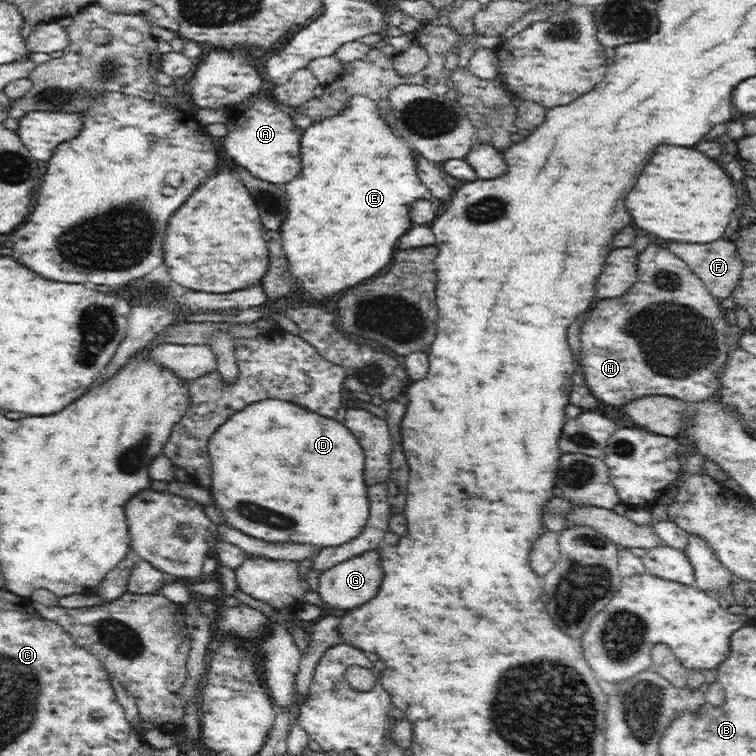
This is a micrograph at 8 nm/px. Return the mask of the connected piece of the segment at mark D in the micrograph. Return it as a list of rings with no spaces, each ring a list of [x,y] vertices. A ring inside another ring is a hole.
[[[265,398],[254,402],[250,406],[245,406],[244,410],[239,410],[238,414],[232,414],[226,422],[223,422],[217,429],[216,434],[209,438],[207,452],[211,461],[211,495],[214,496],[213,504],[222,512],[225,520],[232,527],[238,528],[242,532],[254,538],[260,538],[268,542],[310,542],[320,548],[341,545],[351,538],[357,537],[364,528],[369,515],[368,497],[366,494],[366,484],[364,484],[364,452],[354,438],[354,434],[338,420],[324,418],[320,414],[314,414],[294,402],[288,402],[276,398]]]

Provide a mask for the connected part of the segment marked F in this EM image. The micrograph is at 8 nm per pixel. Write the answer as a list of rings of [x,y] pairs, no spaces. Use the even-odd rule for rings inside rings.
[[[716,240],[709,243],[672,242],[668,246],[678,258],[681,258],[694,271],[694,274],[705,284],[714,298],[728,298],[738,286],[743,271],[743,260],[738,254],[736,245],[730,240]]]

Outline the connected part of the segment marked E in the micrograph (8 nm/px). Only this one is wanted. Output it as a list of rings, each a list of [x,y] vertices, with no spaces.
[[[355,94],[348,99],[347,105],[338,113],[322,120],[322,122],[314,122],[311,126],[304,129],[301,134],[302,140],[299,140],[299,154],[302,156],[302,172],[290,182],[286,184],[286,192],[288,192],[288,200],[290,200],[290,208],[288,208],[288,216],[282,222],[282,246],[286,257],[288,257],[288,265],[292,275],[296,277],[297,292],[301,292],[301,296],[310,296],[310,298],[326,298],[332,296],[338,290],[344,290],[348,286],[354,286],[358,282],[362,282],[364,278],[374,276],[380,268],[384,268],[388,262],[393,259],[393,254],[397,251],[394,244],[400,236],[408,232],[413,226],[411,218],[408,218],[408,212],[413,202],[420,198],[430,200],[431,192],[427,186],[420,180],[418,169],[416,169],[416,152],[405,139],[400,138],[395,129],[386,123],[386,120],[380,115],[380,109],[374,100],[362,94]]]

